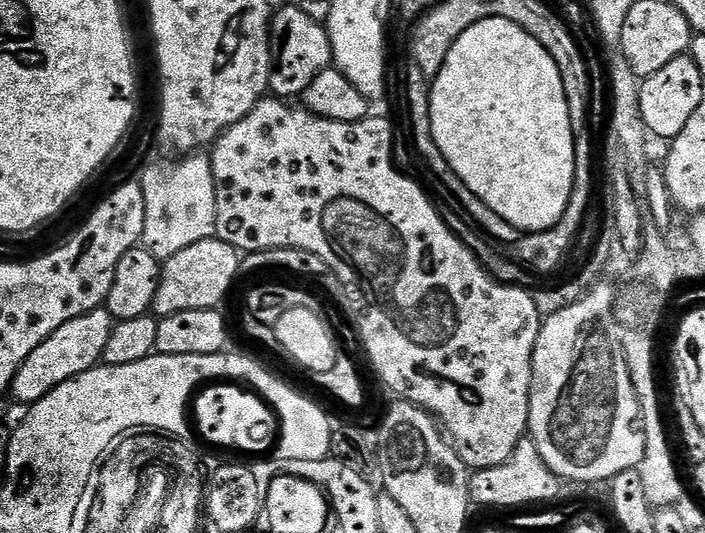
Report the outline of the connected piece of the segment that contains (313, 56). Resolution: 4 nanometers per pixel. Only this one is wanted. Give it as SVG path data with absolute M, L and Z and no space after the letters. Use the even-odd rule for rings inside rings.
M292 2L285 3L272 16L270 43L274 70L268 79L268 92L276 98L298 98L318 78L322 70L332 64L332 47L328 29L308 12L295 8ZM296 96L296 97L292 97Z

